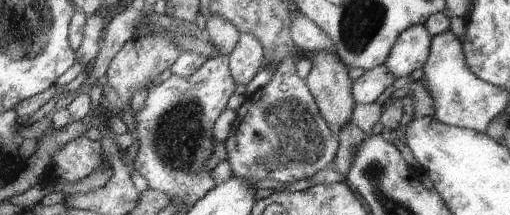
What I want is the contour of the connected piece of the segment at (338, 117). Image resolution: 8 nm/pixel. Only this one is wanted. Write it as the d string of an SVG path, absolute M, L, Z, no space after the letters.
M315 52L308 54L308 56L313 60L313 67L305 79L308 88L311 89L313 96L317 100L323 119L338 134L341 128L351 120L352 111L355 110L357 104L355 98L352 98L352 80L348 76L348 68L334 53Z

